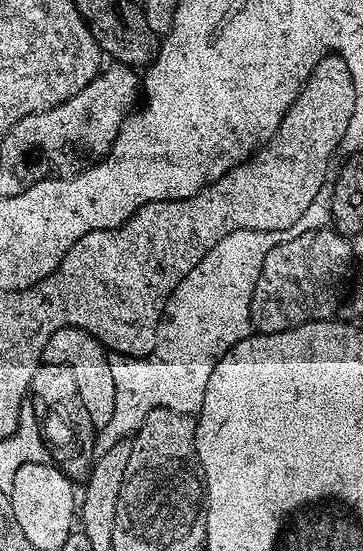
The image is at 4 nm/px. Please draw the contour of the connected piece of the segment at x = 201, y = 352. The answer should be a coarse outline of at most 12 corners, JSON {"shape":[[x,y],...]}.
{"shape":[[288,231],[223,237],[167,296],[153,352],[110,354],[106,444],[160,407],[200,412],[254,330]]}

